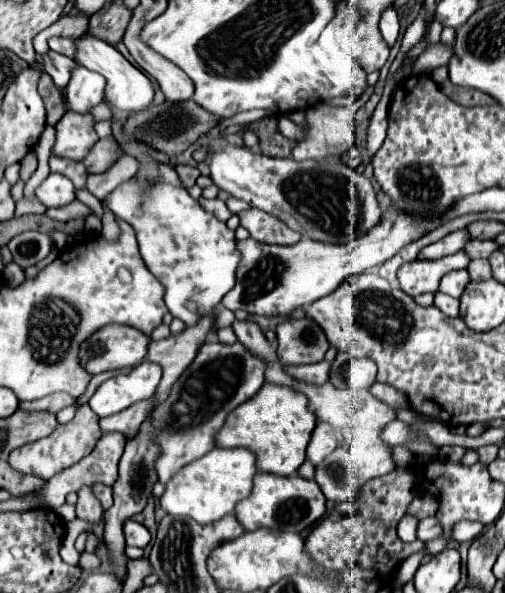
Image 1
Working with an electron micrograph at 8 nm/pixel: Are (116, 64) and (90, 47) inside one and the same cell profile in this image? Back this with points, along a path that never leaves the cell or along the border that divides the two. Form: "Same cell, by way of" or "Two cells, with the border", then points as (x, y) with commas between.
Same cell, by way of (90, 50)

